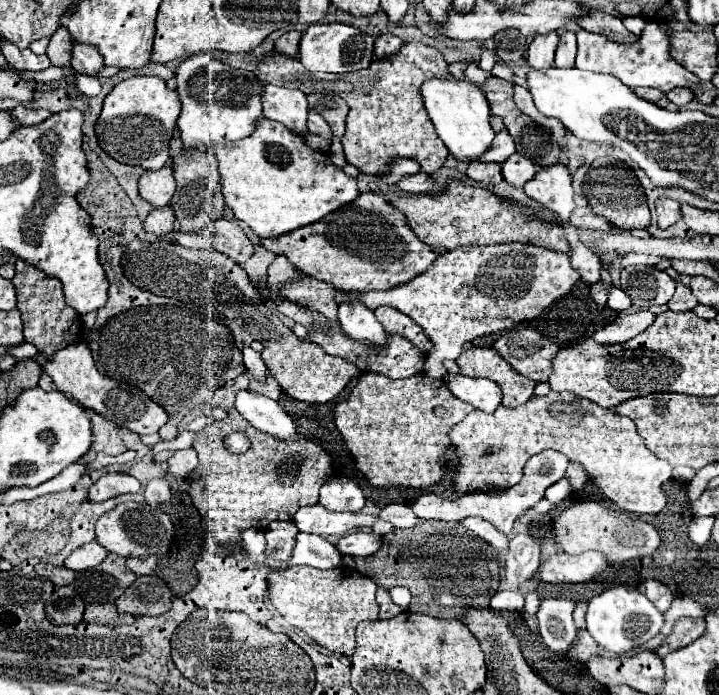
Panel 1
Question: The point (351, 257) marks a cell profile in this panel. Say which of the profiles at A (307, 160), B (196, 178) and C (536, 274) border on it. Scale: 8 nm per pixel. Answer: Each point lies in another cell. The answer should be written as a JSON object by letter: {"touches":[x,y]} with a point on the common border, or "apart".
{"A":{"touches":[312,222]},"B":"apart","C":{"touches":[402,283]}}

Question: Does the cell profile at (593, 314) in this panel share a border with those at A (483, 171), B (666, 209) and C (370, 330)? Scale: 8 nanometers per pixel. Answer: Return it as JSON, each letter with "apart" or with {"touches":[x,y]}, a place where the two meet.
{"A":"apart","B":"apart","C":"apart"}

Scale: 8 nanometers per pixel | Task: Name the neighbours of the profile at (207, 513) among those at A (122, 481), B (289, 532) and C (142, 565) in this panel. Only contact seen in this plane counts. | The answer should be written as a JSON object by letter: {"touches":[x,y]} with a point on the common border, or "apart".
{"A":"apart","B":{"touches":[278,519]},"C":"apart"}

